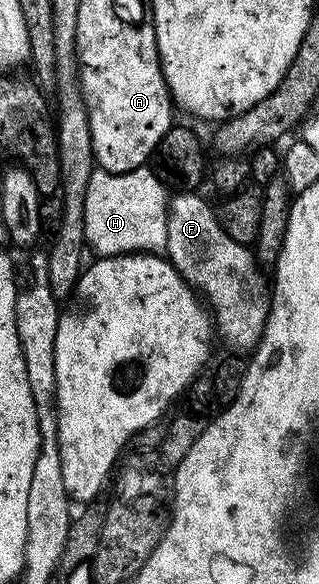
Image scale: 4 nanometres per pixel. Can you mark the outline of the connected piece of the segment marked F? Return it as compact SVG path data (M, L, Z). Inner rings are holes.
M178 191L169 198L165 256L191 289L204 298L217 336L219 333L234 349L253 350L262 337L268 309L265 304L254 305L254 297L250 294L251 250L236 243L222 230L212 205L210 209L209 203L198 195L194 191Z

